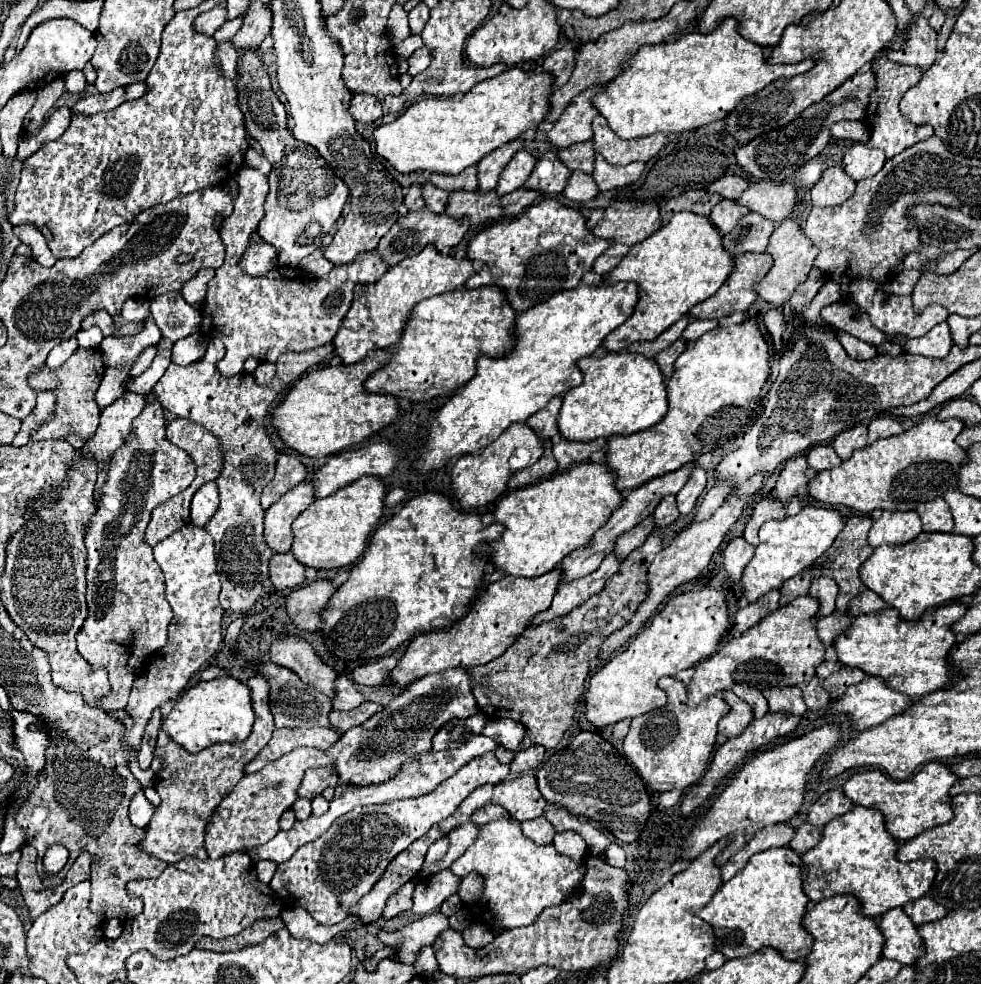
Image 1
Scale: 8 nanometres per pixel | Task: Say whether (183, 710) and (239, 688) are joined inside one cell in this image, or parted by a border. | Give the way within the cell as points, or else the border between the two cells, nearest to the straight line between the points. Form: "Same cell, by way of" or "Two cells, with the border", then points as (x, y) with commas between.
Same cell, by way of (234, 701)

